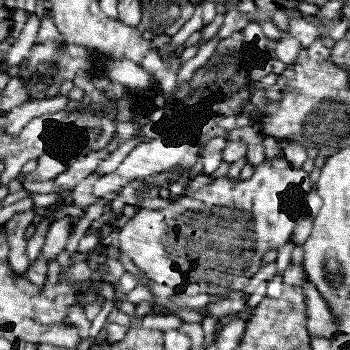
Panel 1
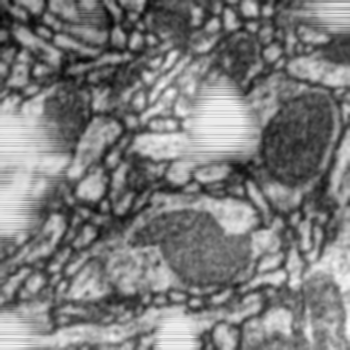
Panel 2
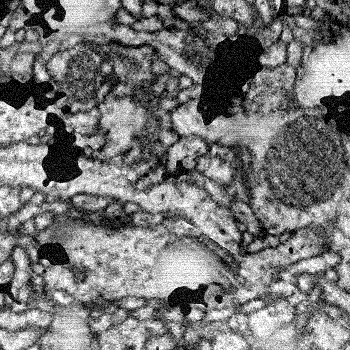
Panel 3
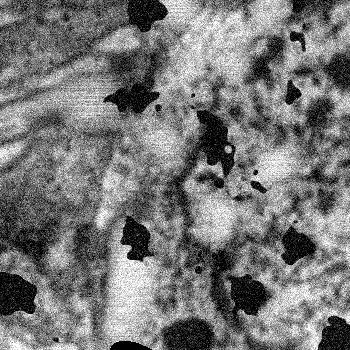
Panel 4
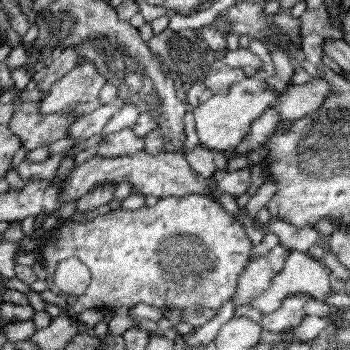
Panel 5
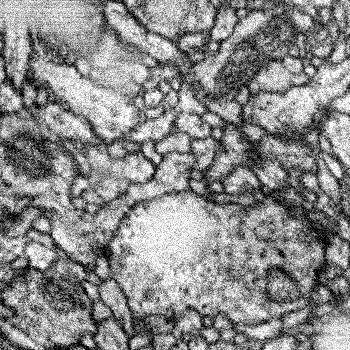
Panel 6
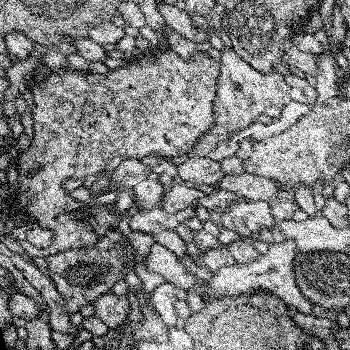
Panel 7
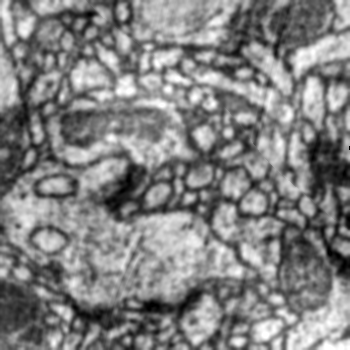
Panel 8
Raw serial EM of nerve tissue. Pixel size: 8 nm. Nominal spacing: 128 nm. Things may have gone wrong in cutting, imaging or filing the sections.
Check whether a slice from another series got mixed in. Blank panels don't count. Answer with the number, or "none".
4

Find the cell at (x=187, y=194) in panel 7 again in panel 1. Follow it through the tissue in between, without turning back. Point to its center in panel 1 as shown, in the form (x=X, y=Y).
(x=82, y=194)

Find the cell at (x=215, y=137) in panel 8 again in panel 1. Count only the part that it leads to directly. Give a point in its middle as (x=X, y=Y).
(x=81, y=169)

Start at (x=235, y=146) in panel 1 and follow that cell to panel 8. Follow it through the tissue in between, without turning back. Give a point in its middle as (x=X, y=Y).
(x=254, y=203)

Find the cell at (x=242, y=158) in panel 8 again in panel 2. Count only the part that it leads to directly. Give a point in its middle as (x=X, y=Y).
(x=339, y=66)

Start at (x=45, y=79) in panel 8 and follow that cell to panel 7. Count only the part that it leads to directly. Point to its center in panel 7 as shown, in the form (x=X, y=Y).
(x=97, y=327)

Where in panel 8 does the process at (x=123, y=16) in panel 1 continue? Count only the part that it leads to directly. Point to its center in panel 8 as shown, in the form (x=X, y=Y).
(x=195, y=0)

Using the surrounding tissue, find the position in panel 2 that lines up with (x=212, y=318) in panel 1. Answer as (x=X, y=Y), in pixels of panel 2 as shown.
(x=204, y=318)

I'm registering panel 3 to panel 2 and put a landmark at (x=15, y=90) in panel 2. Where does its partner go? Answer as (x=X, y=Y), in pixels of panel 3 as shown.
(x=38, y=48)

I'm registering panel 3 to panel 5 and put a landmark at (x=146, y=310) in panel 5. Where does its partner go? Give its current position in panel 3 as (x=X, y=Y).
(x=154, y=304)

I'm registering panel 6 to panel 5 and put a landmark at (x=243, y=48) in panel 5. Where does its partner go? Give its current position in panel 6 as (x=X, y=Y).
(x=105, y=46)

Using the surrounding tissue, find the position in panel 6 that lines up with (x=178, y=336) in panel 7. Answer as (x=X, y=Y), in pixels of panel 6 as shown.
(x=219, y=28)

